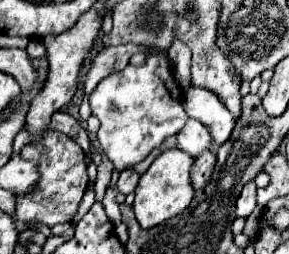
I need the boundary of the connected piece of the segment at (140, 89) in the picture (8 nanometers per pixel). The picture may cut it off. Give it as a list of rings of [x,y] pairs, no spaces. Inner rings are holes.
[[[154,46],[146,52],[146,62],[142,66],[128,64],[124,70],[106,76],[88,96],[92,116],[100,120],[98,142],[106,158],[114,164],[114,170],[122,172],[142,162],[156,146],[160,146],[168,136],[178,134],[188,116],[180,100],[182,92],[176,86],[172,74],[170,58],[166,50]]]

